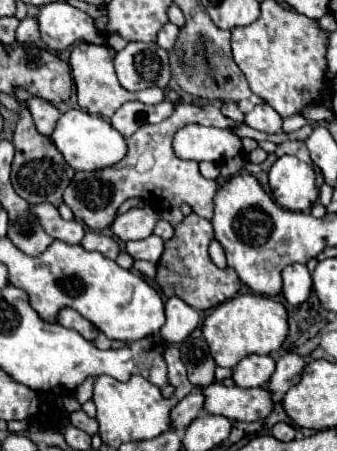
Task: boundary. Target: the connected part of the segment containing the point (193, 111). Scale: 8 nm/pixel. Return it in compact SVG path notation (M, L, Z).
M178 104L174 114L166 118L160 124L144 124L138 128L128 142L128 154L124 160L118 164L96 170L96 172L76 172L70 186L64 192L64 202L70 206L74 212L74 218L78 222L84 222L92 230L102 230L112 224L116 218L118 206L132 198L144 198L150 204L158 204L156 210L166 210L182 204L190 204L192 210L206 218L212 220L214 216L214 192L218 192L218 182L216 180L206 180L198 172L198 162L192 160L180 160L172 152L172 136L180 126L186 124L204 124L204 126L218 126L218 128L238 128L240 122L230 120L228 116L222 116L220 108L208 104L208 106L194 106L194 104Z

